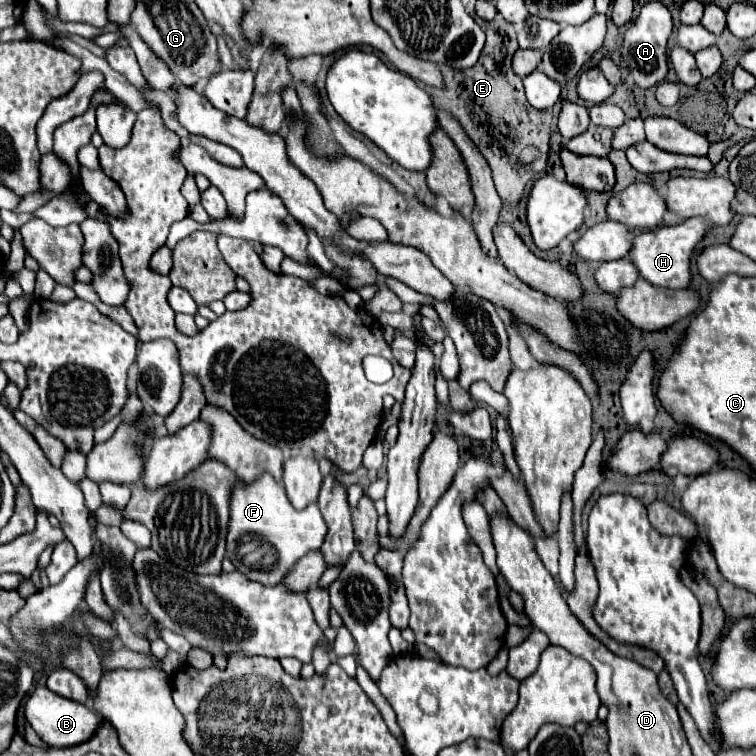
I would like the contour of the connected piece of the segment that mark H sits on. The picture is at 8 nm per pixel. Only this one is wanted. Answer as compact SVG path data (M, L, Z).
M688 219L672 227L658 227L632 235L632 249L628 253L630 263L638 269L638 275L662 289L686 289L690 283L690 255L698 241L706 235L710 223L706 219Z

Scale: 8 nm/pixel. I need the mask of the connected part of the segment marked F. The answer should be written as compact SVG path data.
M268 473L246 485L246 489L236 487L236 491L232 493L230 515L226 555L240 573L262 585L280 583L298 559L302 559L310 551L320 549L320 545L324 543L324 535L328 533L320 509L316 505L308 505L306 509L296 511L288 501L284 487L276 483Z

